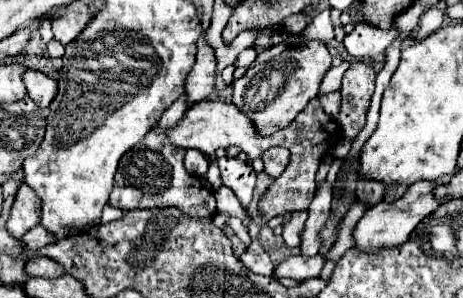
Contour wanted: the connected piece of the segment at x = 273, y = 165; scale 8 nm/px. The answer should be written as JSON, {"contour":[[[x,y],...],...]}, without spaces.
{"contour":[[[285,147],[267,149],[261,159],[263,159],[263,163],[265,163],[265,173],[267,173],[269,177],[277,179],[277,177],[285,171],[285,167],[287,167],[287,163],[289,163],[289,149],[285,149]]]}

